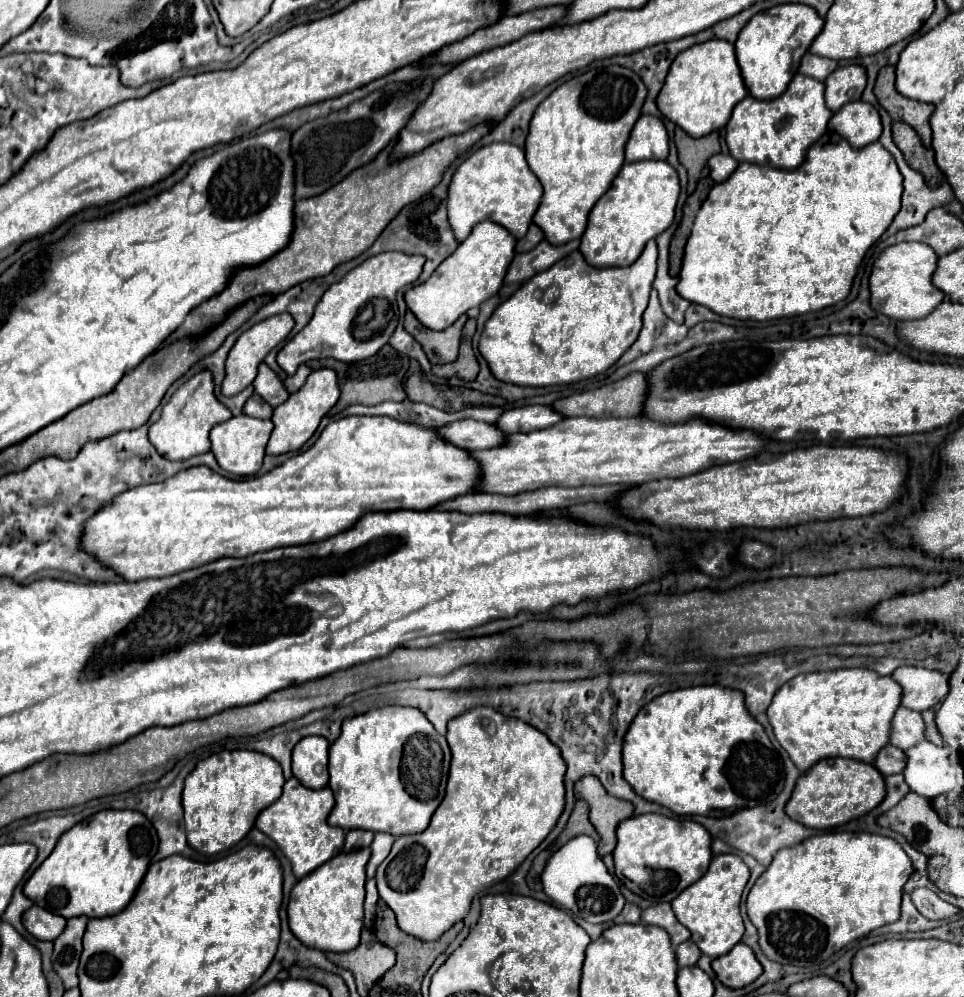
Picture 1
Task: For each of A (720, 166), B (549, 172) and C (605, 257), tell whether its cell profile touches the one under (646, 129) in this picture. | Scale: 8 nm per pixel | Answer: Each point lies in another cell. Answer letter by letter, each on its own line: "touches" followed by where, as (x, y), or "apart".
A: apart
B: touches (628, 137)
C: touches (646, 159)

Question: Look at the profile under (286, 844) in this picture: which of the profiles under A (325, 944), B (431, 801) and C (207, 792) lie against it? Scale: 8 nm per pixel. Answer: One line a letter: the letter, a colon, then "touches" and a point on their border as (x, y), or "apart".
A: touches (319, 866)
B: touches (331, 810)
C: touches (271, 804)

